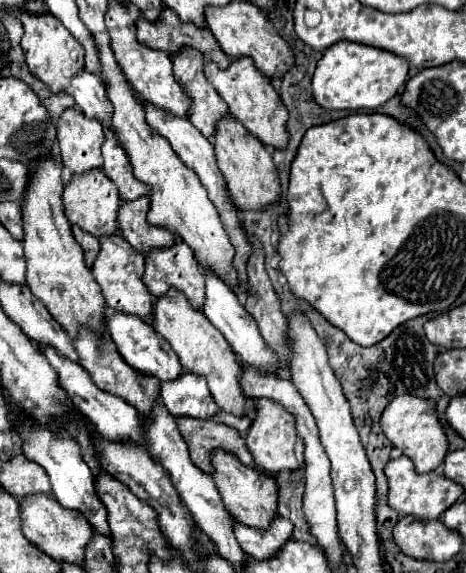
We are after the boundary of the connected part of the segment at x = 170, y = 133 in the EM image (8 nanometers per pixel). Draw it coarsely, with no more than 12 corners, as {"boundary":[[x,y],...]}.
{"boundary":[[146,103],[146,121],[198,173],[236,249],[238,293],[248,297],[248,241],[212,153],[188,119]]}

